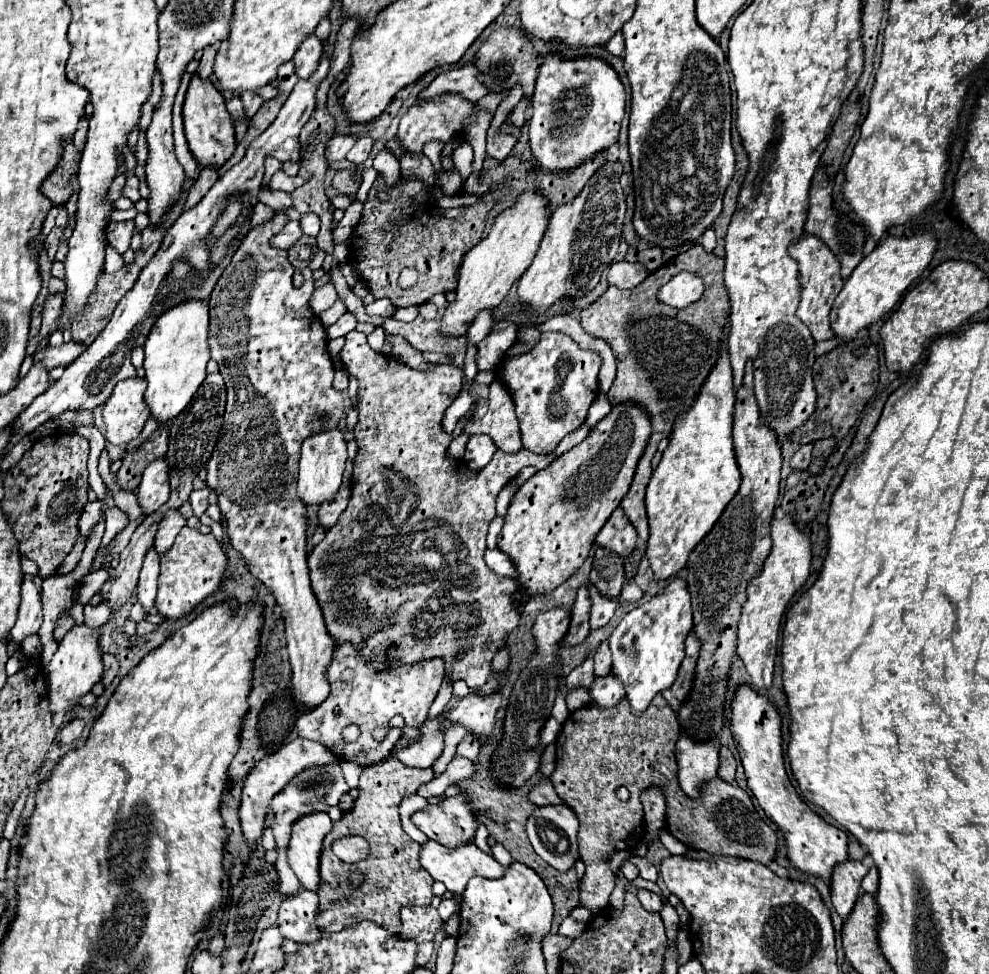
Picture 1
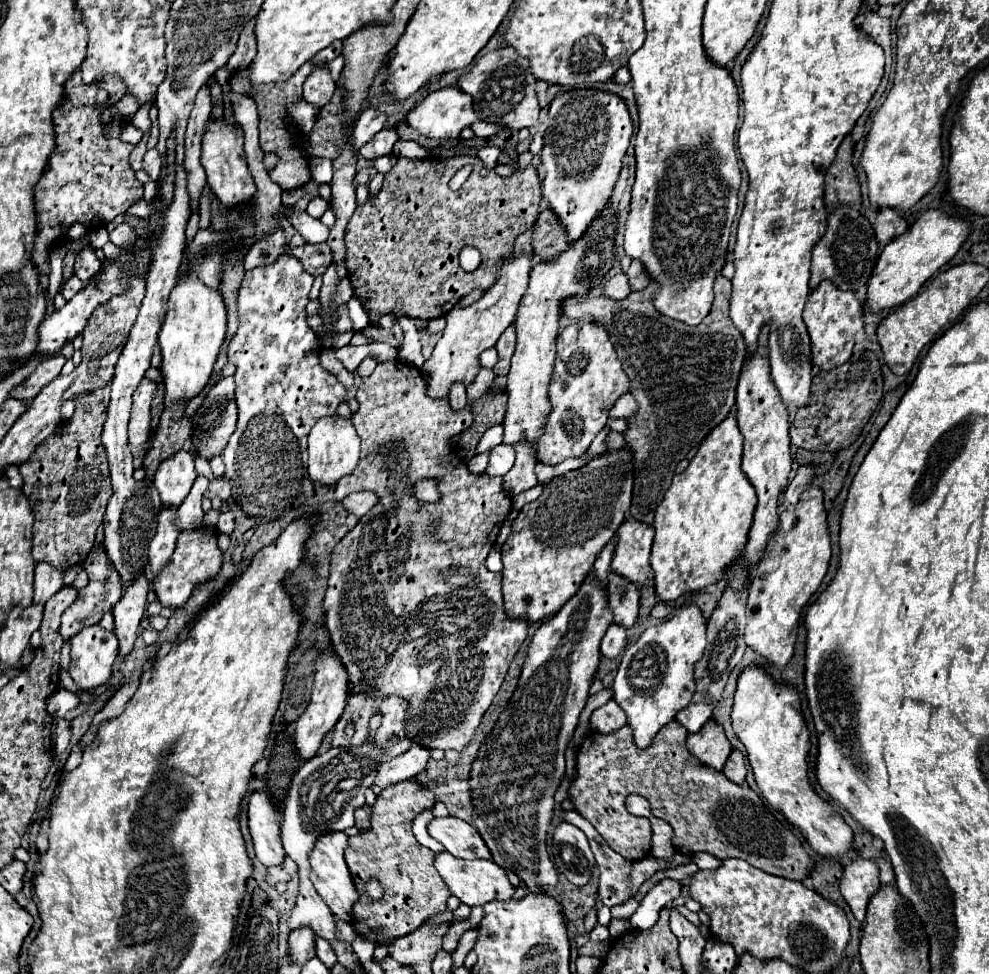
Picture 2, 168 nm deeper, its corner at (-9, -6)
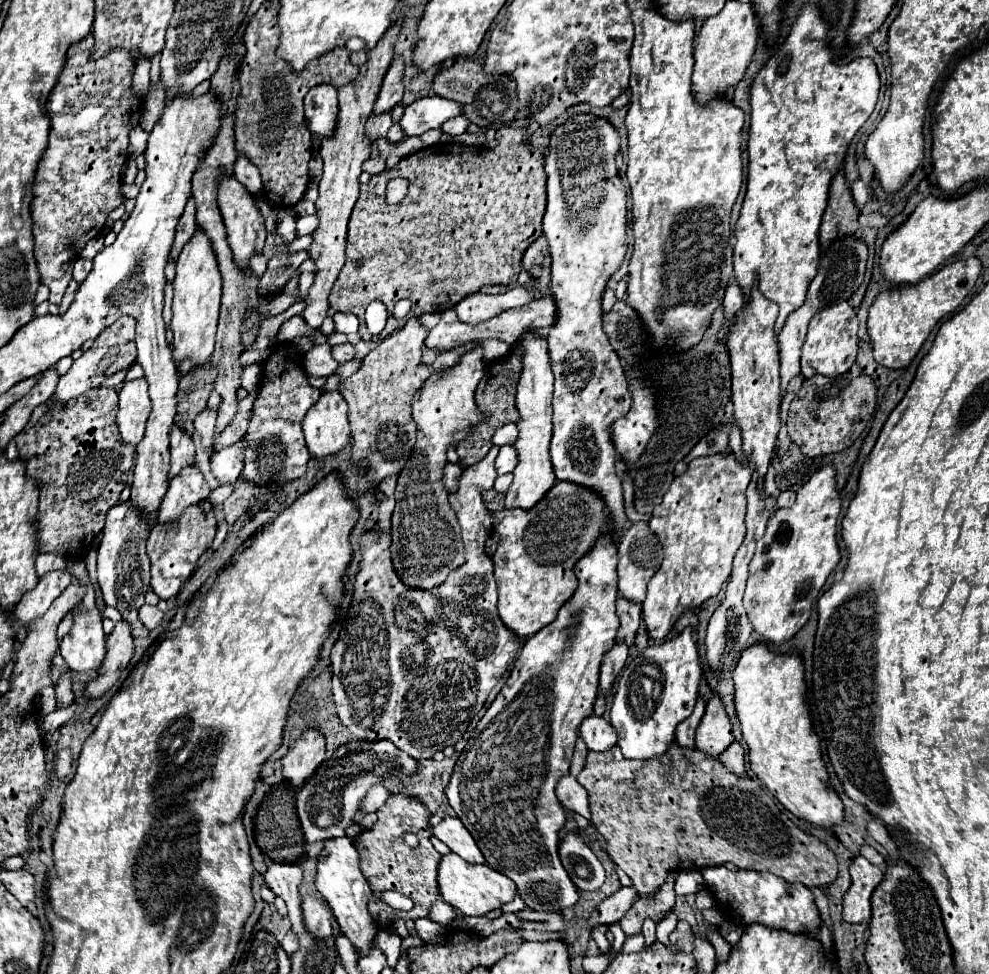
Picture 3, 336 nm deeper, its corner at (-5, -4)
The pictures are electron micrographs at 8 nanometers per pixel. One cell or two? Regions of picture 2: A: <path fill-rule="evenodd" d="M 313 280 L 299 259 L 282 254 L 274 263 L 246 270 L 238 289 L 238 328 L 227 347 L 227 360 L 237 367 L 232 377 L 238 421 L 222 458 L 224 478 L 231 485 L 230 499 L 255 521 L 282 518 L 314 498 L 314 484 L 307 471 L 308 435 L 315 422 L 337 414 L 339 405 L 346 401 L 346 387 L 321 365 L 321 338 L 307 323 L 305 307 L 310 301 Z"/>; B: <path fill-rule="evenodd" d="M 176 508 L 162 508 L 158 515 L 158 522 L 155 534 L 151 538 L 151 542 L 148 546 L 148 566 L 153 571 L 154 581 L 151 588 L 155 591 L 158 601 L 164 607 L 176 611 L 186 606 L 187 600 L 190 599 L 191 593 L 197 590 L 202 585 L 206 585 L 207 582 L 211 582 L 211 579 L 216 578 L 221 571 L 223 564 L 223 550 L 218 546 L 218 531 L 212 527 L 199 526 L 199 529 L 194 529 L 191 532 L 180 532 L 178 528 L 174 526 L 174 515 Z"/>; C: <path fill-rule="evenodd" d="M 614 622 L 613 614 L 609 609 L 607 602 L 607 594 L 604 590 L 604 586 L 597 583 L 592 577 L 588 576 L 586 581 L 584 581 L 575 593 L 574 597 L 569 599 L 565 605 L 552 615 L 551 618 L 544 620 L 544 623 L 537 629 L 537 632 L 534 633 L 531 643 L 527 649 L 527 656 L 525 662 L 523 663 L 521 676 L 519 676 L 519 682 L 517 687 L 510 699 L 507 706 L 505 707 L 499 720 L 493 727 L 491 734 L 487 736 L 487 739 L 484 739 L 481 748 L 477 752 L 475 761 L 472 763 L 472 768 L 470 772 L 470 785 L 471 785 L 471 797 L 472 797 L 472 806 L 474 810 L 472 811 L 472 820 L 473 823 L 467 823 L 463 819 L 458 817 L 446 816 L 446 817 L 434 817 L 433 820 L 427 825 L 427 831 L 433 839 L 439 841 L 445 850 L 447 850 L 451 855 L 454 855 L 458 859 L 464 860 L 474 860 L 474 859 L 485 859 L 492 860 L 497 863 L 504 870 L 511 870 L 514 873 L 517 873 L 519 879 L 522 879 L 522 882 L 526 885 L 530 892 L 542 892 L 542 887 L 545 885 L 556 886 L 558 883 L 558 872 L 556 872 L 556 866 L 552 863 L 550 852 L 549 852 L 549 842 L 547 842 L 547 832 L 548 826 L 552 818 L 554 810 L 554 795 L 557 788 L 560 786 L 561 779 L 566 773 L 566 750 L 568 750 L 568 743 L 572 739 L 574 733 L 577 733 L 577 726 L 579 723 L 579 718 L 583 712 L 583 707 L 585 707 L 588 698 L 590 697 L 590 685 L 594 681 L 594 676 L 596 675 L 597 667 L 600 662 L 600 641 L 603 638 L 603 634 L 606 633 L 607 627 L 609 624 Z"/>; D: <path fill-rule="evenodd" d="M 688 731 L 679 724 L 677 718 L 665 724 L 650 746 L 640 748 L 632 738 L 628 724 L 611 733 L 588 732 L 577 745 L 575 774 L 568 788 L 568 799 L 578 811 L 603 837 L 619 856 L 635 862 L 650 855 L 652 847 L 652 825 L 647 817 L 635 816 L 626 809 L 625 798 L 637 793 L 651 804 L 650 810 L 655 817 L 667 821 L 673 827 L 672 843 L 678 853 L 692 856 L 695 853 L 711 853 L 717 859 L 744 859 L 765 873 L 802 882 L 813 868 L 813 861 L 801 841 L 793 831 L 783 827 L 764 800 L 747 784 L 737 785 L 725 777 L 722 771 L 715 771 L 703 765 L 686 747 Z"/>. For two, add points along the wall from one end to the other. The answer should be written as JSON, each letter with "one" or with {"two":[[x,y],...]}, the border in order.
{"A":"one","B":{"two":[[180,532],[177,535],[170,557],[155,576]]},"C":{"two":[[473,823],[482,841],[488,848],[492,859]]},"D":"one"}

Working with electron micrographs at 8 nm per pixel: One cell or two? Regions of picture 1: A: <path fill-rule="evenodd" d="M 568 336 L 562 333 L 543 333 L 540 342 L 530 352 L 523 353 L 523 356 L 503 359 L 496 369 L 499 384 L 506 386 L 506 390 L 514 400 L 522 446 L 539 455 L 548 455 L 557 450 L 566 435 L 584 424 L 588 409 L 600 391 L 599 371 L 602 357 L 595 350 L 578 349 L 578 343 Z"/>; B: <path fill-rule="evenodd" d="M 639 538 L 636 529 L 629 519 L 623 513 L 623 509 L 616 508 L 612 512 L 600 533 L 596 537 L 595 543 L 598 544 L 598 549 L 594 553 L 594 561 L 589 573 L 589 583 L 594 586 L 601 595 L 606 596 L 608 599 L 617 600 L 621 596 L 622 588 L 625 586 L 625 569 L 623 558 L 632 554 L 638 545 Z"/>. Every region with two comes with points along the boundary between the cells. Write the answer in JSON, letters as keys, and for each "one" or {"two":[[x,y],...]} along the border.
{"A":"one","B":{"two":[[598,546],[607,548],[622,558]]}}

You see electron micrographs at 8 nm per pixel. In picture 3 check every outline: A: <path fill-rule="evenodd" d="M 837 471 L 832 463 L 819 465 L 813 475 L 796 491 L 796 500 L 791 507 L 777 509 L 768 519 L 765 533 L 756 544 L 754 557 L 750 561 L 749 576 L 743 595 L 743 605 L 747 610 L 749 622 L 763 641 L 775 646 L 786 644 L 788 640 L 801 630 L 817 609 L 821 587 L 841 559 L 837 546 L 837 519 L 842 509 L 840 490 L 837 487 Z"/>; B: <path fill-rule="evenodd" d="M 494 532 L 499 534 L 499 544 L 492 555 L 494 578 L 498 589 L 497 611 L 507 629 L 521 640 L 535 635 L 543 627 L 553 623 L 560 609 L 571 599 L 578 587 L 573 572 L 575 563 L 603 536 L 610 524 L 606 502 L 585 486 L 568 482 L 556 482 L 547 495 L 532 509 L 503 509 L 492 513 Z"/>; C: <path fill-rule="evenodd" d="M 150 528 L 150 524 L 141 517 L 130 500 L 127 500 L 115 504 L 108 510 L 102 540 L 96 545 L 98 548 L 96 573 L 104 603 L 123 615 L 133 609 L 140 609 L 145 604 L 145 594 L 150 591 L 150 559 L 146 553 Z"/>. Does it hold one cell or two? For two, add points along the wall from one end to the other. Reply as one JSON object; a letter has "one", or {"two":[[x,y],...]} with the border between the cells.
{"A":"one","B":"one","C":"one"}

